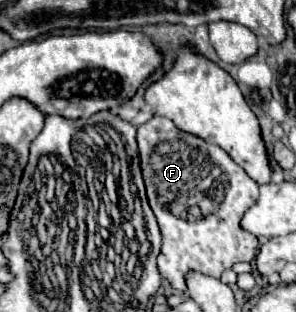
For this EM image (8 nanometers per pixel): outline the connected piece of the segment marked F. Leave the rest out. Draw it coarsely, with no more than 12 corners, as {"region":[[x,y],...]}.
{"region":[[163,116],[137,128],[157,266],[221,278],[253,262],[259,186]]}

